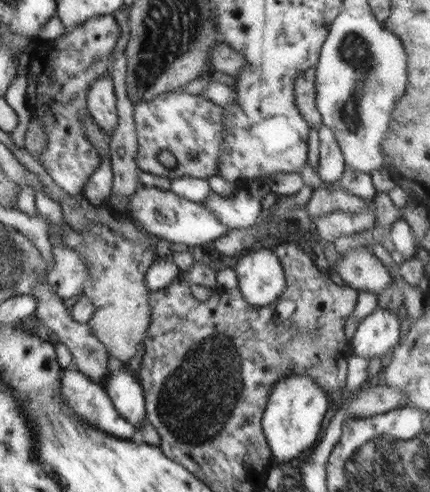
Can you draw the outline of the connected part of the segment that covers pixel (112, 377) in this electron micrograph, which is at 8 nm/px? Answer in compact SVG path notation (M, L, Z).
M110 368L108 373L106 373L106 386L105 391L110 397L112 404L120 417L130 421L134 427L136 427L137 434L132 438L134 443L144 443L142 438L142 433L140 427L146 424L146 408L145 408L145 398L143 393L142 385L138 382L138 378L134 379L132 374L127 370L122 368Z

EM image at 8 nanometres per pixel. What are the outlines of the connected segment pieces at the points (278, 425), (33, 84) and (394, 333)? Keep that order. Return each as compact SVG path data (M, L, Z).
M290 374L276 382L268 395L268 403L260 420L273 457L278 461L291 461L301 458L304 452L310 452L320 438L318 433L326 412L327 392L310 375Z
M105 14L90 18L75 28L65 28L63 35L56 40L34 43L28 48L31 58L27 66L25 106L48 134L48 146L44 147L40 162L52 180L70 195L82 195L84 185L102 160L84 131L82 118L89 114L88 90L110 70L112 50L120 36L121 28L115 18Z
M378 306L360 320L354 337L350 340L351 354L360 357L389 358L401 339L401 322L397 313Z

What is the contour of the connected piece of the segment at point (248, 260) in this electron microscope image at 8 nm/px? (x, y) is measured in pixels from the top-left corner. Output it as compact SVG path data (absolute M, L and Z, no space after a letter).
M270 249L252 250L235 265L237 288L252 306L276 304L286 288L285 272Z

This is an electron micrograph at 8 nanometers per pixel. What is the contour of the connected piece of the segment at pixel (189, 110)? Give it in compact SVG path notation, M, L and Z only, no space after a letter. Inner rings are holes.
M180 89L160 96L149 102L133 106L137 136L137 166L154 176L170 181L182 177L208 180L218 175L218 160L224 140L224 122L228 120L224 107L217 106L202 95L192 95ZM170 150L176 157L176 165L167 168L158 160L158 152Z

